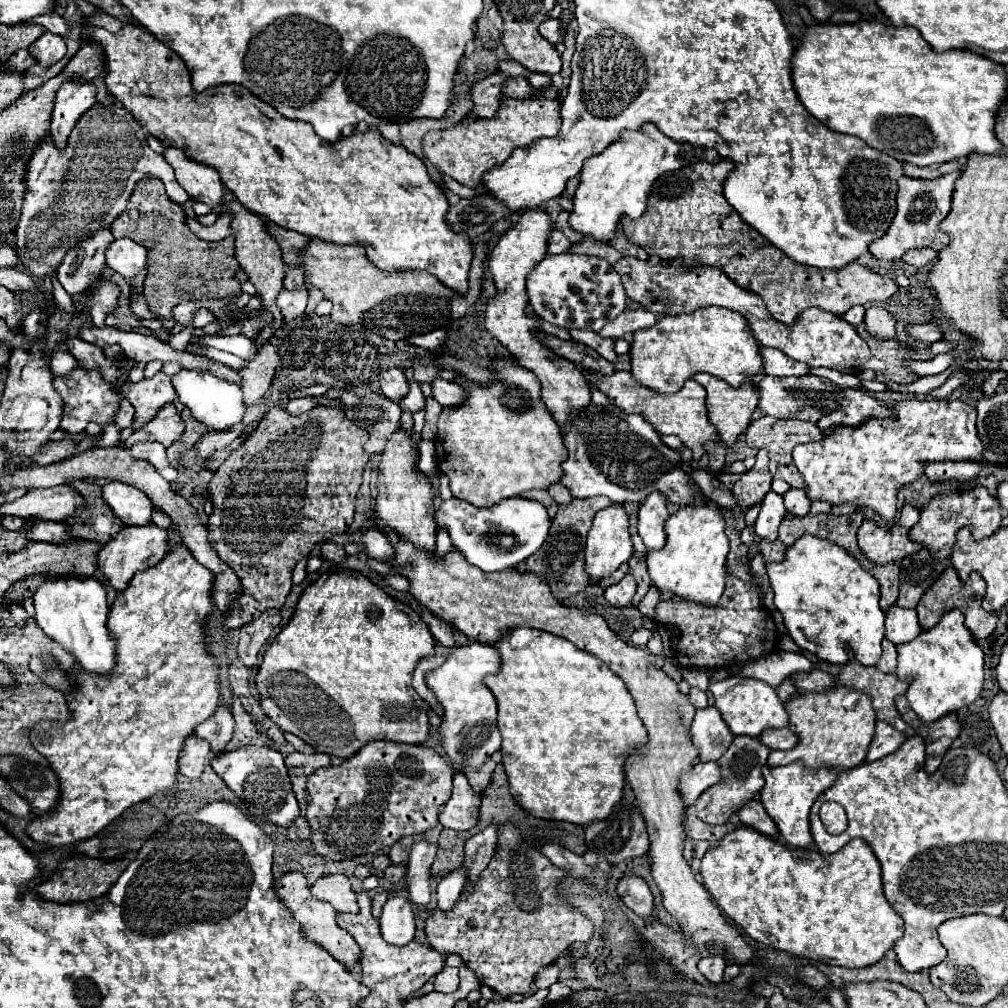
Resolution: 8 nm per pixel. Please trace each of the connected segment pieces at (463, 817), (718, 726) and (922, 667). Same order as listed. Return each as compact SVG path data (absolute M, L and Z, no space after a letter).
M454 775L454 791L440 813L440 823L454 831L468 831L478 823L480 795L472 791L464 775Z
M714 707L696 711L690 737L694 747L698 747L700 761L718 761L734 739L728 725Z
M960 609L948 611L936 627L922 631L916 639L912 639L912 643L896 645L896 649L896 675L900 679L912 679L906 697L922 721L932 723L964 705L970 705L980 695L984 683L984 653L966 629Z

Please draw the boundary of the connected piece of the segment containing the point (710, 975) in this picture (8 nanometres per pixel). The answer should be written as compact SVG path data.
M704 955L700 959L700 963L698 963L700 973L712 983L720 983L722 981L724 967L726 967L726 959L722 955Z

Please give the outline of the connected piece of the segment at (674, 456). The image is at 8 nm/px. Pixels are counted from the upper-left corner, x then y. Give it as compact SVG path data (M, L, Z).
M612 401L606 407L598 407L594 403L588 403L578 417L568 425L562 427L562 439L568 449L568 459L562 463L562 477L560 483L570 489L570 495L576 499L586 499L586 497L598 497L606 495L614 503L642 503L650 491L662 491L668 503L676 507L692 505L694 499L704 499L700 491L694 487L694 483L688 481L688 475L680 469L680 455L666 447L660 439L660 435L650 427L650 423L644 421L642 415L628 415L620 407L616 407Z

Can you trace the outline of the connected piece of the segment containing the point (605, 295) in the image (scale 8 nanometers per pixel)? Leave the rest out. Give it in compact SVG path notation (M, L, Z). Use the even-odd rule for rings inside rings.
M548 253L528 273L526 293L528 293L528 303L532 305L538 317L566 329L600 331L602 325L610 323L626 309L628 301L622 287L622 279L608 261L600 257L574 255L574 253L560 253L560 255Z

